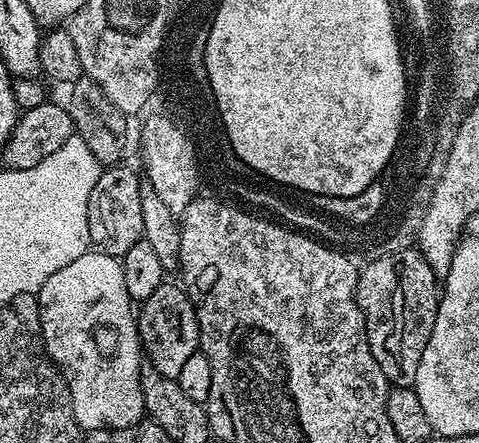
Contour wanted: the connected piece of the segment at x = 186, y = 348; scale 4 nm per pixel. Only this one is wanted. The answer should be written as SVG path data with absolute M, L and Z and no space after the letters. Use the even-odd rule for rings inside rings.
M164 281L143 301L136 314L140 346L148 362L163 378L178 380L189 356L199 349L199 324L195 309L182 286ZM148 355L148 357L147 357Z

